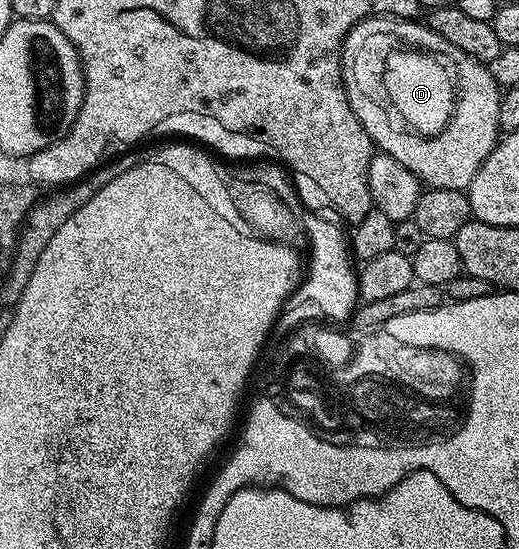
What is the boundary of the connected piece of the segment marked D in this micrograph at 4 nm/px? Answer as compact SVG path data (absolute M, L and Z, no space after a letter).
M396 49L389 61L389 85L387 97L394 114L410 130L418 135L430 137L440 135L455 117L455 92L453 75L434 55L425 51Z

